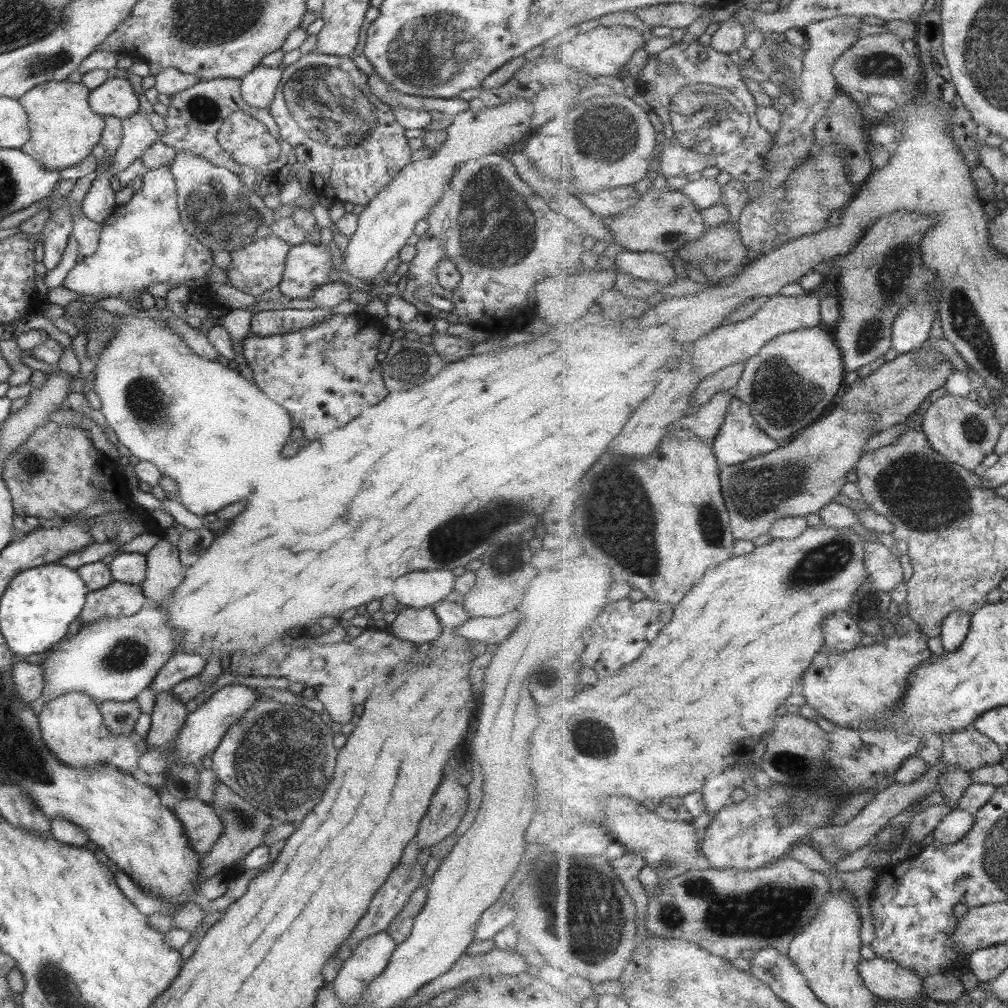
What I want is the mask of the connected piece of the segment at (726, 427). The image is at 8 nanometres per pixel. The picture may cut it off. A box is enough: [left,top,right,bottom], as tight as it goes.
[711,396,780,466]

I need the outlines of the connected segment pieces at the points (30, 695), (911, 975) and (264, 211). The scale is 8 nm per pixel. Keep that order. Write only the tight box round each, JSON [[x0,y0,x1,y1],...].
[[11,661,43,704],[858,957,924,1001],[169,151,272,251]]

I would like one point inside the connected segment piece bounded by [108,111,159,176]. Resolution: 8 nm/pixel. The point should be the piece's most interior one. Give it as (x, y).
(137, 133)

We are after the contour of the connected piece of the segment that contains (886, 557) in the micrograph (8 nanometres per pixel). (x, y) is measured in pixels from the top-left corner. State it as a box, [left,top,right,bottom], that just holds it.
[865,540,903,592]

